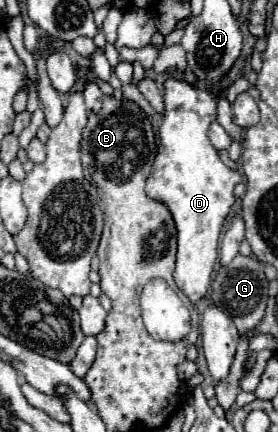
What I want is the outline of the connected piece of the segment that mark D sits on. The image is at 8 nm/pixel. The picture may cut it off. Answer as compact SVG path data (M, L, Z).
M170 77L164 83L164 117L160 125L160 145L146 193L166 203L178 229L178 255L174 281L178 289L196 303L210 287L214 263L218 259L218 237L236 197L234 187L242 181L240 171L226 167L208 139L208 125L216 119L216 97L184 81Z

